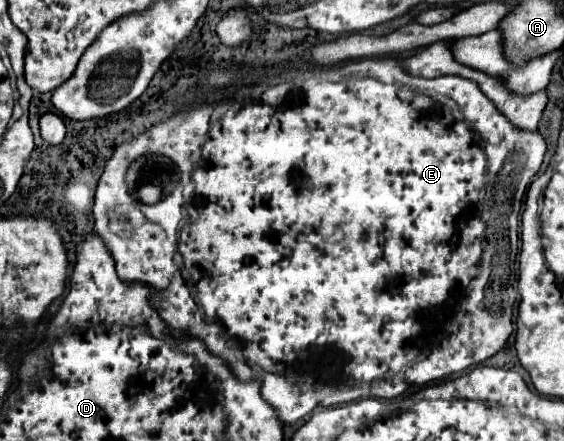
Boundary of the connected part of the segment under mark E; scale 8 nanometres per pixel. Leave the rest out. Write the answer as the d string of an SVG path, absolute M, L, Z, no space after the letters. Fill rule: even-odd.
M364 58L362 60L353 60L348 61L343 66L338 65L330 68L308 68L308 70L280 70L278 67L271 68L270 72L266 72L265 75L259 76L256 80L256 83L260 83L264 81L267 77L270 82L274 82L274 86L272 88L268 88L268 90L264 90L260 96L256 96L254 100L250 100L250 102L238 102L238 100L231 100L227 99L223 102L223 104L208 106L206 102L196 102L194 104L194 108L192 110L184 110L184 112L178 112L178 114L174 114L172 118L168 118L166 122L160 122L160 124L156 124L156 126L152 126L150 130L146 130L144 134L140 134L140 136L136 136L134 140L130 140L130 142L124 142L122 146L118 146L116 150L114 150L114 154L110 156L110 160L106 162L106 168L104 168L104 174L100 176L100 182L98 182L98 188L96 188L96 200L94 200L94 230L100 234L100 238L104 240L104 244L110 248L110 252L112 252L112 256L114 256L114 260L116 260L116 270L118 270L118 276L124 280L140 280L140 282L148 282L150 286L156 286L158 290L160 290L160 296L156 296L154 298L154 304L158 306L158 310L160 310L160 316L170 324L170 328L172 328L172 332L174 334L178 334L178 336L198 336L198 338L202 338L204 342L206 342L206 346L208 346L208 350L210 352L214 352L216 356L222 356L228 364L230 364L230 368L234 370L234 374L238 376L238 378L256 378L256 374L254 374L254 366L258 366L258 368L262 368L264 370L264 388L262 388L262 394L264 394L264 398L274 406L274 410L278 412L278 418L282 420L282 422L288 422L288 424L292 424L292 422L296 422L296 420L300 420L302 416L306 416L306 414L310 414L316 406L336 406L336 404L346 404L346 402L352 402L352 400L360 400L360 398L370 398L370 396L376 396L376 398L386 398L386 400L390 400L390 398L396 398L396 396L400 396L400 394L404 394L410 386L424 386L424 384L428 384L428 382L436 382L436 380L444 380L444 378L450 378L450 376L454 376L454 374L462 374L468 366L472 366L472 364L478 364L478 362L484 362L486 358L490 358L490 356L494 356L498 350L502 350L502 346L506 344L506 340L508 340L508 336L512 334L512 330L514 330L514 326L512 326L512 306L514 306L514 300L516 300L516 254L518 254L518 214L520 214L520 208L522 208L522 198L526 194L528 190L528 186L530 182L532 182L532 178L534 178L534 174L538 172L538 168L540 168L540 164L542 164L542 158L544 158L544 152L546 152L546 142L544 142L544 138L538 134L538 132L526 132L526 130L516 130L514 126L510 126L508 124L508 120L494 108L494 104L480 92L480 88L474 84L474 82L470 82L470 80L466 80L466 78L460 78L460 76L440 76L440 78L434 78L434 80L426 80L426 78L414 78L414 76L410 76L410 74L406 74L400 66L398 66L398 59L394 58ZM376 70L384 70L384 74L388 74L388 78L392 78L392 82L388 82L386 78L382 80L382 78L378 78L376 76ZM280 76L286 76L286 82L282 82L280 80ZM430 94L440 94L440 102L436 102L434 98L430 98ZM146 184L154 184L154 186L160 186L162 188L162 200L160 202L156 202L156 204L142 204L140 202L140 198L138 198L138 190L142 188L142 186L146 186ZM190 187L191 192L193 195L194 200L190 200L190 202L186 204L190 204L190 208L188 208L188 214L190 214L190 218L188 218L188 222L180 228L180 236L178 236L178 240L180 240L180 254L182 254L182 258L184 258L184 266L190 270L190 286L186 284L186 280L182 278L182 274L180 274L180 270L178 270L178 264L176 264L176 246L178 246L177 242L177 233L178 224L182 220L182 210L184 210L184 196L182 196L182 190L184 188ZM484 188L484 208L482 208L482 214L478 212L478 208L476 208L476 202L478 202L478 194L480 194L480 190ZM120 204L132 204L132 206L136 206L142 214L144 214L144 218L146 218L146 222L140 226L140 228L136 228L134 230L134 234L132 236L125 235L124 227L118 226L118 232L112 232L112 227L114 224L117 224L119 219L116 219L116 208L120 206ZM454 288L458 288L462 294L461 305L457 306L452 313L447 315L447 319L450 320L458 320L460 321L460 326L456 332L450 335L445 335L440 342L440 345L436 346L434 350L426 356L426 358L422 358L420 362L416 362L416 352L418 352L418 348L416 348L416 332L422 332L424 328L422 328L422 316L429 316L429 310L432 314L436 314L440 308L442 308L442 304L450 298L450 290L454 290ZM400 372L404 372L404 378L388 378L390 374L398 374L400 376Z

